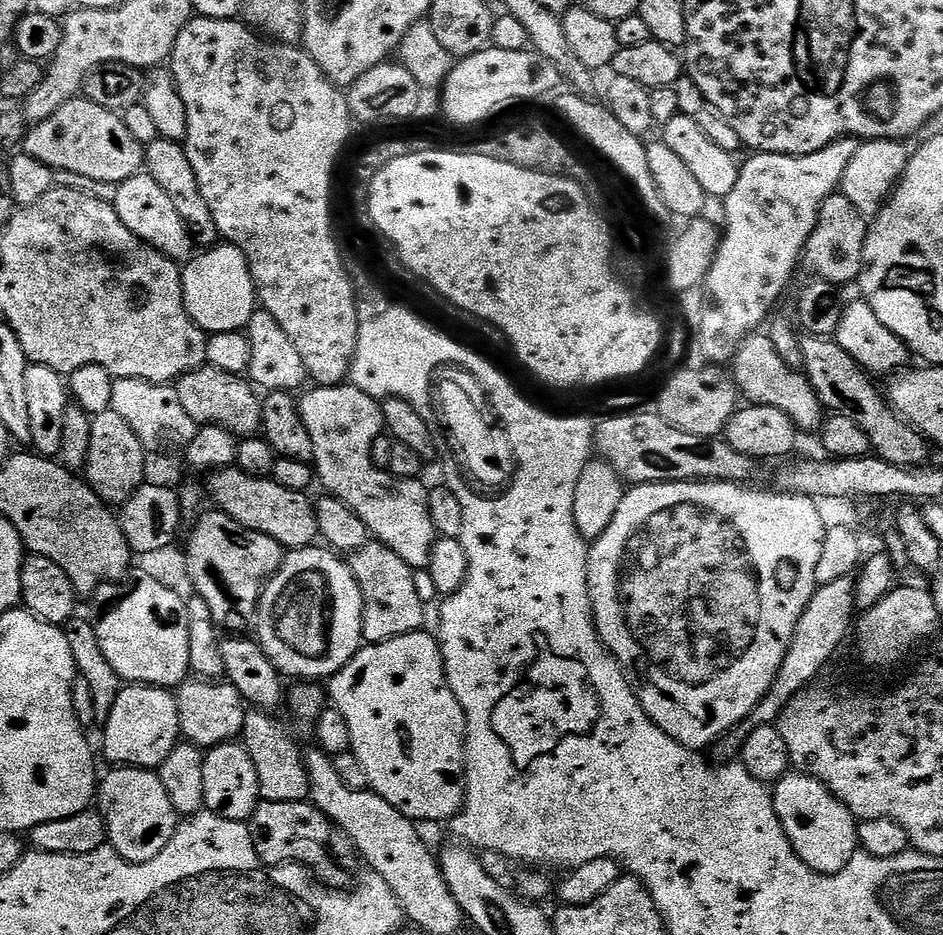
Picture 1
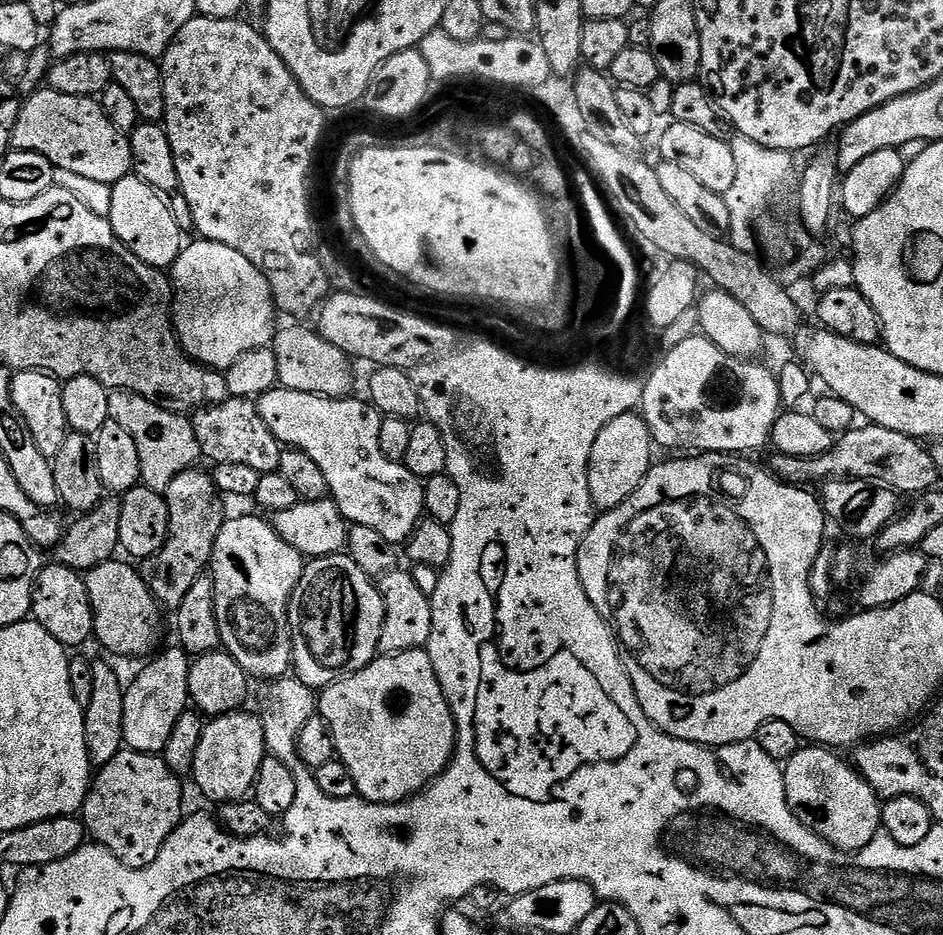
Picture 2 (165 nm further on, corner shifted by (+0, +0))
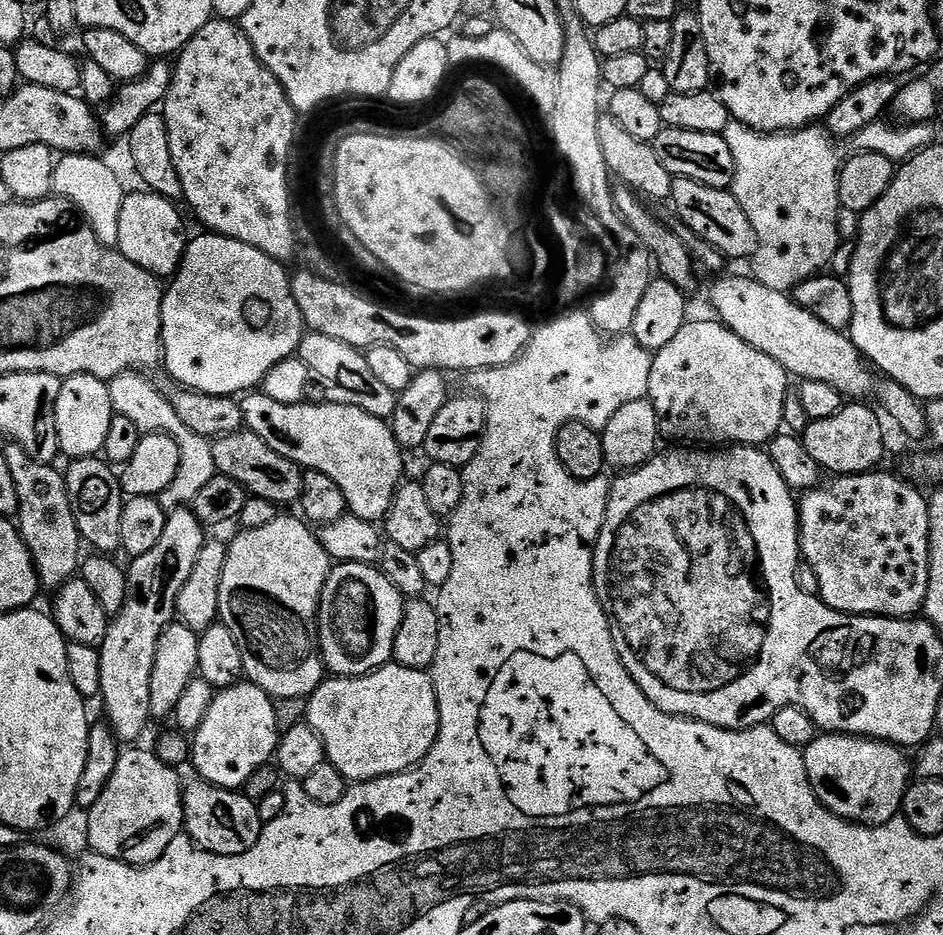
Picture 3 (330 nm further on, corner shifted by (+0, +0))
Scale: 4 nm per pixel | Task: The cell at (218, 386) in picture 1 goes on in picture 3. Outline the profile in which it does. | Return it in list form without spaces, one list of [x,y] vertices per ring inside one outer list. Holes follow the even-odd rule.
[[[241,430],[231,432],[225,436],[215,437],[211,441],[214,454],[214,466],[217,473],[229,476],[234,482],[240,483],[251,495],[266,498],[266,502],[277,506],[283,504],[295,505],[300,498],[300,491],[304,488],[304,478],[300,465],[282,458],[258,434]]]

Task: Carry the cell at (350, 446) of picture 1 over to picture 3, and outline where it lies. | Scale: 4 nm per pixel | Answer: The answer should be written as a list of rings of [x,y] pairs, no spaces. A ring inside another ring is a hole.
[[[253,390],[240,400],[240,409],[244,415],[243,427],[258,434],[258,438],[262,438],[262,442],[266,442],[270,450],[300,465],[301,469],[326,474],[326,478],[330,478],[337,484],[338,490],[342,490],[351,515],[373,522],[383,521],[392,507],[392,500],[402,482],[404,470],[404,452],[393,436],[391,425],[379,420],[374,414],[366,414],[366,410],[358,406],[319,403],[283,404],[274,402],[274,398],[266,398],[263,390]]]

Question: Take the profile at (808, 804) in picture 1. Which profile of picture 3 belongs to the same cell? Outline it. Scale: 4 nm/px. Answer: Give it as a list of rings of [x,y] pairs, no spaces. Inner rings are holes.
[[[820,734],[803,749],[806,774],[818,802],[846,822],[875,826],[885,824],[901,815],[900,807],[910,783],[910,760],[897,745],[887,744],[884,740],[869,740],[862,736],[843,734]]]

